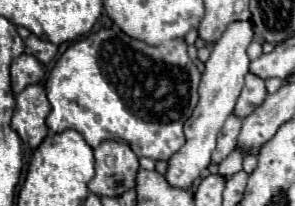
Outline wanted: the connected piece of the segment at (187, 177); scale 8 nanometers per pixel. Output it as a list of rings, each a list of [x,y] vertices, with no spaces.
[[[232,22],[226,32],[222,34],[222,38],[214,44],[212,54],[206,62],[206,70],[202,74],[200,80],[200,102],[194,108],[192,116],[184,122],[184,134],[186,134],[186,144],[170,156],[168,160],[168,168],[166,168],[166,182],[170,182],[170,186],[174,188],[192,188],[194,182],[200,178],[200,172],[204,168],[208,168],[210,164],[210,156],[216,148],[216,136],[222,130],[226,118],[232,114],[234,104],[238,100],[238,94],[244,86],[244,74],[248,72],[250,60],[246,56],[246,48],[252,42],[252,24],[250,22]]]

